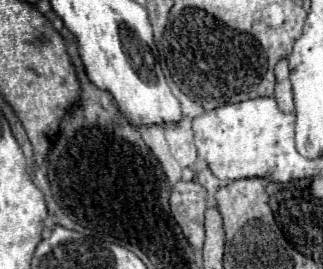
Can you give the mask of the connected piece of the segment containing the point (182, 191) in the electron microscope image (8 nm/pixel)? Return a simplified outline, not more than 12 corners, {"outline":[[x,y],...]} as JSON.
{"outline":[[178,182],[172,216],[194,250],[204,246],[206,190]]}

